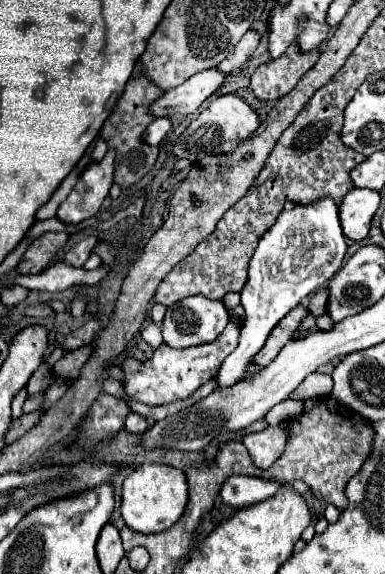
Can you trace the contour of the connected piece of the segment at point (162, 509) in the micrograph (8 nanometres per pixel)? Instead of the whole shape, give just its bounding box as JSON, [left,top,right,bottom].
[121,464,187,534]

